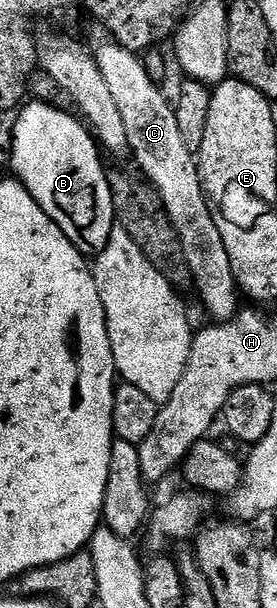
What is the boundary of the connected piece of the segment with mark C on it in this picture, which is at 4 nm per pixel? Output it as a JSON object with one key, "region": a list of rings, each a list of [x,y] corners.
{"region":[[[106,40],[95,50],[95,57],[99,72],[103,72],[103,80],[107,80],[115,105],[123,115],[132,157],[137,157],[142,170],[140,173],[150,186],[156,188],[157,195],[165,205],[167,216],[179,236],[195,291],[197,290],[214,323],[232,321],[239,312],[239,287],[233,275],[231,260],[227,256],[227,244],[223,244],[223,236],[219,236],[219,228],[215,228],[215,220],[209,211],[209,199],[205,196],[201,174],[197,171],[197,158],[194,151],[187,148],[187,143],[179,133],[174,103],[165,99],[164,92],[157,87],[158,83],[149,74],[148,65],[142,59],[140,62],[137,59],[140,57],[134,51],[125,50],[116,42]]]}

